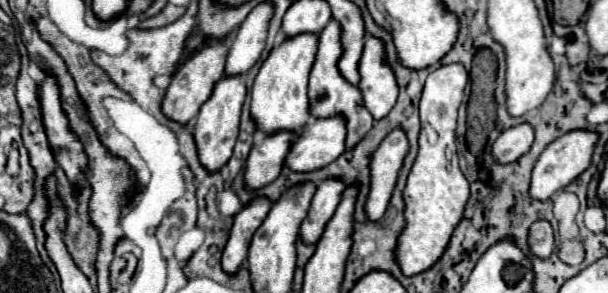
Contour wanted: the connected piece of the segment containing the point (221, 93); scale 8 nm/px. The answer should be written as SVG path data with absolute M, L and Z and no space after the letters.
M223 75L217 81L211 99L201 107L201 111L195 119L193 139L195 139L195 145L197 145L199 163L203 165L203 169L207 173L219 171L231 159L233 145L235 145L237 133L239 133L239 117L241 117L241 107L243 107L243 101L245 101L245 93L247 93L247 89L245 89L245 85L241 83L239 77Z

